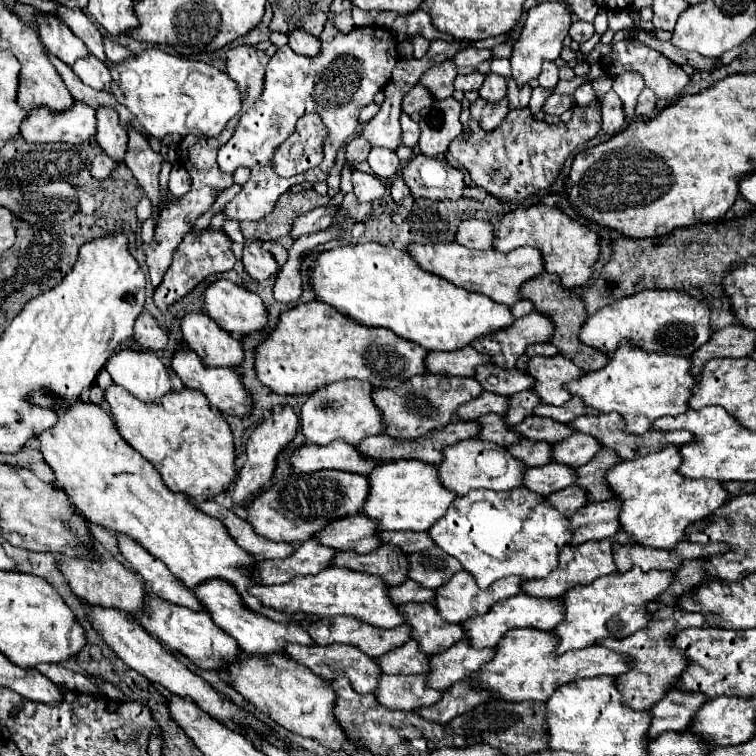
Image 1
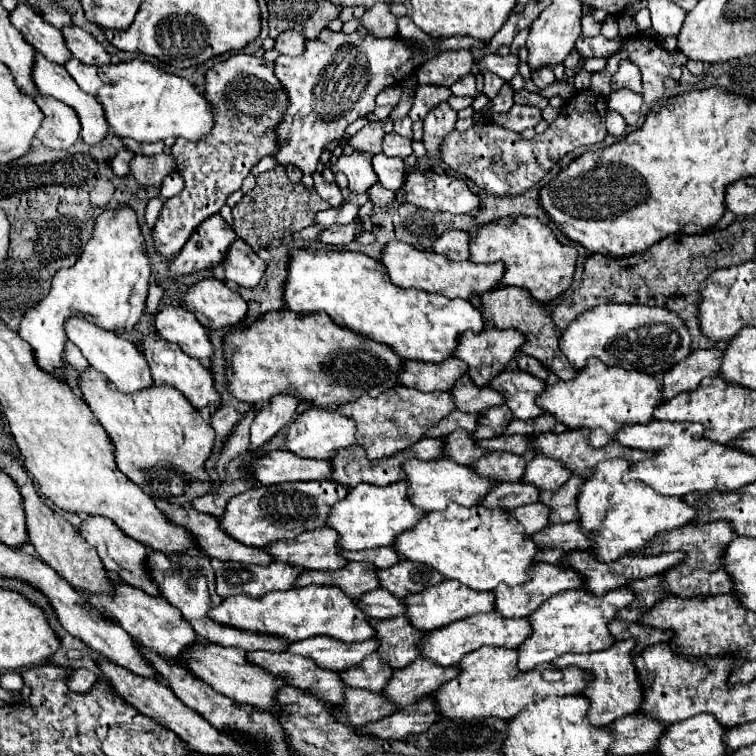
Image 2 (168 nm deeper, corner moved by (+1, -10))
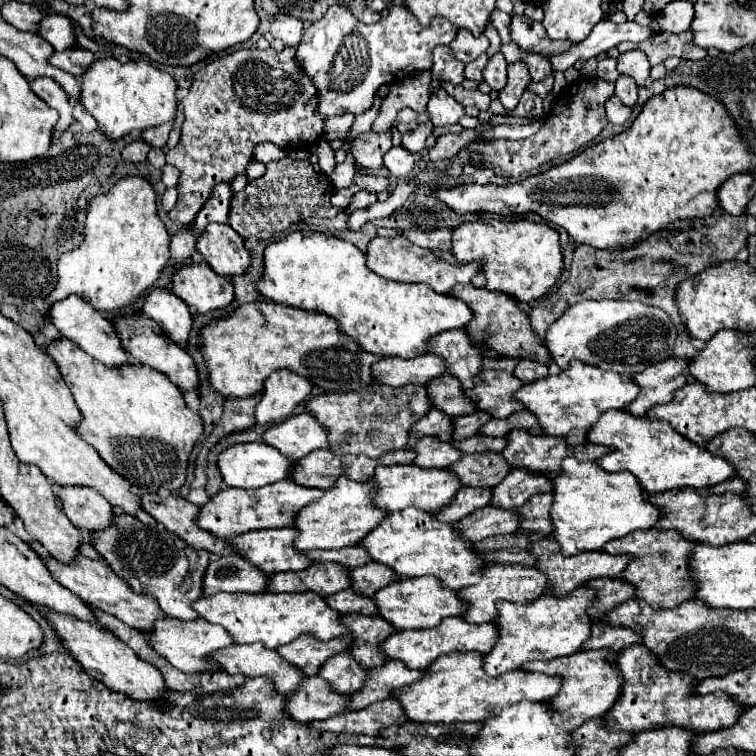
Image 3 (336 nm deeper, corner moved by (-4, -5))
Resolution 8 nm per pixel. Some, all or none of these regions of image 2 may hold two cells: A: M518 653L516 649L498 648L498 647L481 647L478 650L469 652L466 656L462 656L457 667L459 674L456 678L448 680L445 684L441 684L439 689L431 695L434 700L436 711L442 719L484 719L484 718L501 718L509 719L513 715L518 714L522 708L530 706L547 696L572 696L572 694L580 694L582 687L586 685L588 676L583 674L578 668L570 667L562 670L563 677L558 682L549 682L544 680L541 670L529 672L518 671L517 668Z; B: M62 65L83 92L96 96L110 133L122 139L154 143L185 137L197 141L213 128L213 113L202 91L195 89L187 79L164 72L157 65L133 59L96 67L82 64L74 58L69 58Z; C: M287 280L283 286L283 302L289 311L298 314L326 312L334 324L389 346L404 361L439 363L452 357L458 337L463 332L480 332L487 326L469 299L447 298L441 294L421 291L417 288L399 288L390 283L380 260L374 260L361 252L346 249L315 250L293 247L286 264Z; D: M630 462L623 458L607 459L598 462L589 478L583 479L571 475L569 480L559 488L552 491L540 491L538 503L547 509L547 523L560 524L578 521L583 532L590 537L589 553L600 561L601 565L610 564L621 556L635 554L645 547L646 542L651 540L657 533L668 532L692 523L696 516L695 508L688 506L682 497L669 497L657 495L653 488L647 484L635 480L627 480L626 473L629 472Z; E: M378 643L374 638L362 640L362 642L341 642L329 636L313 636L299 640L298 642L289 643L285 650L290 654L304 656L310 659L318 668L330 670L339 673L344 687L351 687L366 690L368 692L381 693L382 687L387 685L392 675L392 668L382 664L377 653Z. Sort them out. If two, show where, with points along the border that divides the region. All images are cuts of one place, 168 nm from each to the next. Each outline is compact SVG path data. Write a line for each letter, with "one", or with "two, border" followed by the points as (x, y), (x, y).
A: one
B: two, border (98, 67), (96, 74), (101, 84), (97, 89), (96, 96)
C: one
D: two, border (584, 479), (577, 490), (574, 501), (577, 520)
E: two, border (375, 651), (369, 653), (359, 663), (354, 663), (339, 673)

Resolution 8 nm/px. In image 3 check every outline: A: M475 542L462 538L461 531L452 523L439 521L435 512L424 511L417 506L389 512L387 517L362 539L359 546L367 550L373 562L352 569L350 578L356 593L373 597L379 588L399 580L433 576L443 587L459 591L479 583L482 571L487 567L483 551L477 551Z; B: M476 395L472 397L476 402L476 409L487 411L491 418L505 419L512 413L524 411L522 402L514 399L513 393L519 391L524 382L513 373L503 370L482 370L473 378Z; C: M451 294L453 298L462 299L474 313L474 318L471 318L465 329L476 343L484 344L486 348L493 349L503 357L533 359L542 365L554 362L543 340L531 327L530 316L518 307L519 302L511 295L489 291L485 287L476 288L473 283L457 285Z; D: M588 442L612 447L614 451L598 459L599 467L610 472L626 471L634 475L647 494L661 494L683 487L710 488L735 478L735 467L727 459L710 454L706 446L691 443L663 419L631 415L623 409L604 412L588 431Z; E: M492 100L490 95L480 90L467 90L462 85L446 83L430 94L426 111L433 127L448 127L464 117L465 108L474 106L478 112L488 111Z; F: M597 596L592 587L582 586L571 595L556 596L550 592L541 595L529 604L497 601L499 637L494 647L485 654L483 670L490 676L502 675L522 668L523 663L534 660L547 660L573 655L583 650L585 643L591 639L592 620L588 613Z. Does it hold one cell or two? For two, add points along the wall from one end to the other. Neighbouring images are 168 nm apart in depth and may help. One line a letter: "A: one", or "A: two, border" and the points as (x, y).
A: two, border (373, 562), (381, 562), (399, 577)
B: one
C: one
D: one
E: two, border (442, 88), (454, 99), (465, 107)
F: one

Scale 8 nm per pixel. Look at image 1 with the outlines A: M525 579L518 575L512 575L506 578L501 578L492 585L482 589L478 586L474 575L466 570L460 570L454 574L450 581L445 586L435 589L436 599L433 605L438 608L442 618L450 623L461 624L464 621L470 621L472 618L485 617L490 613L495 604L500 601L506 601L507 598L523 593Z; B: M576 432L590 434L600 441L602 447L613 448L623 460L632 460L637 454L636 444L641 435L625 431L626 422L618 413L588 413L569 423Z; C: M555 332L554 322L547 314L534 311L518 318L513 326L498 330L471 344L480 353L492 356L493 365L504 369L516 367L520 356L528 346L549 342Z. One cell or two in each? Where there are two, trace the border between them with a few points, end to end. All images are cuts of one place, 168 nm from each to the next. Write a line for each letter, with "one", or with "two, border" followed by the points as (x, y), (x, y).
A: one
B: one
C: one

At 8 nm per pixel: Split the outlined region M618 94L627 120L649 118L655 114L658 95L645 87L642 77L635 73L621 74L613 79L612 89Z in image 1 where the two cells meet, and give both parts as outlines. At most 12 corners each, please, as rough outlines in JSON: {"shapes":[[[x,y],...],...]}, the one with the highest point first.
{"shapes":[[[635,73],[613,79],[627,120],[636,118],[638,97],[644,90]],[[645,87],[638,97],[636,118],[653,116],[658,95]]]}

